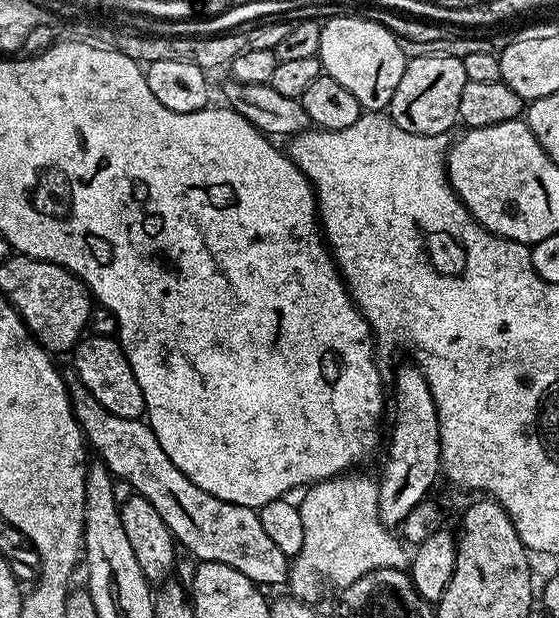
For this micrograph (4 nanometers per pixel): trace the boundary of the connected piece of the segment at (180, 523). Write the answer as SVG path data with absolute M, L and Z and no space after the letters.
M70 372L65 375L66 391L70 394L70 409L74 412L74 418L78 422L78 427L82 430L82 437L88 443L89 449L94 450L103 466L110 471L115 479L123 478L131 487L133 493L144 496L156 512L160 512L160 520L168 524L168 528L174 533L175 543L182 546L190 554L195 554L198 562L219 562L228 564L228 568L236 568L236 572L244 572L248 580L258 583L259 587L278 586L287 581L291 570L291 563L288 561L286 554L276 548L276 543L264 532L264 524L260 524L258 519L258 510L252 506L241 506L232 504L228 500L220 500L204 488L192 484L176 464L160 448L160 440L155 436L153 428L145 421L137 418L121 418L112 416L108 408L104 408L96 399L90 395L88 388L80 381L77 374Z

